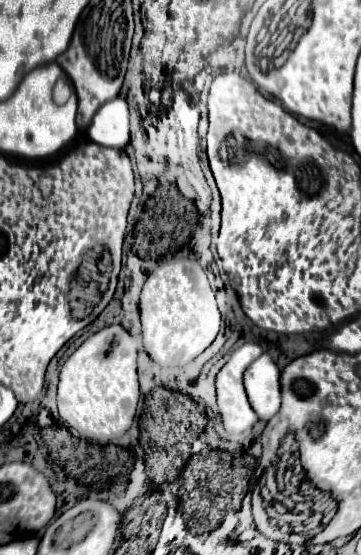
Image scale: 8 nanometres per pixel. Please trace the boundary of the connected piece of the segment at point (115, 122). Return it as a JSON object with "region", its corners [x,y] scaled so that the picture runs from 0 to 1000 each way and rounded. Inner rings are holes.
{"region":[[[338,175],[288,186],[238,229],[238,243],[249,254],[294,265],[343,268],[360,254],[360,214],[355,214],[355,189]]]}

